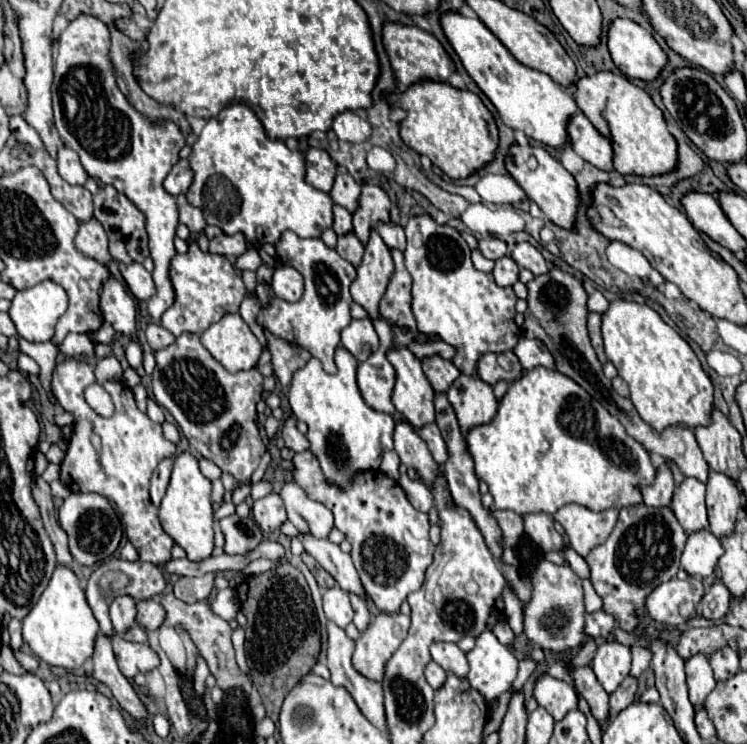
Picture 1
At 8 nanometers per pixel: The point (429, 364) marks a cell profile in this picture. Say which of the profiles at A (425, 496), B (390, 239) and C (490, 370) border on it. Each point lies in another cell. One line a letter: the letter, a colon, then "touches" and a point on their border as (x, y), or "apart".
A: apart
B: apart
C: apart

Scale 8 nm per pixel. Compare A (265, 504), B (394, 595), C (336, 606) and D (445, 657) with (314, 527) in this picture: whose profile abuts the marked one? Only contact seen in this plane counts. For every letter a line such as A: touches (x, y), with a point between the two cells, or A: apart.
A: touches (284, 506)
B: touches (314, 499)
C: apart
D: apart

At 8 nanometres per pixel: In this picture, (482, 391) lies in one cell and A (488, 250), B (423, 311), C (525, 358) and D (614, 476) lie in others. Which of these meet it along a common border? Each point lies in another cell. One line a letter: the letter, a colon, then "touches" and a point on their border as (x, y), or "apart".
A: apart
B: touches (468, 375)
C: apart
D: touches (485, 422)

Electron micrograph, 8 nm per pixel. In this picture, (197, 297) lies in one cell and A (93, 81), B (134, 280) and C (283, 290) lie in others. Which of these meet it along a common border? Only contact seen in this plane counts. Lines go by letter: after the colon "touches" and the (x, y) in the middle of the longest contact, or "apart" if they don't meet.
A: touches (171, 287)
B: apart
C: apart

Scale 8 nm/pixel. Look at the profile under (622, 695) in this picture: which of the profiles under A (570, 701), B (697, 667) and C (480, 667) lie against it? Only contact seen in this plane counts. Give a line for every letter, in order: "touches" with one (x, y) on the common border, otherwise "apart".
A: apart
B: apart
C: apart

